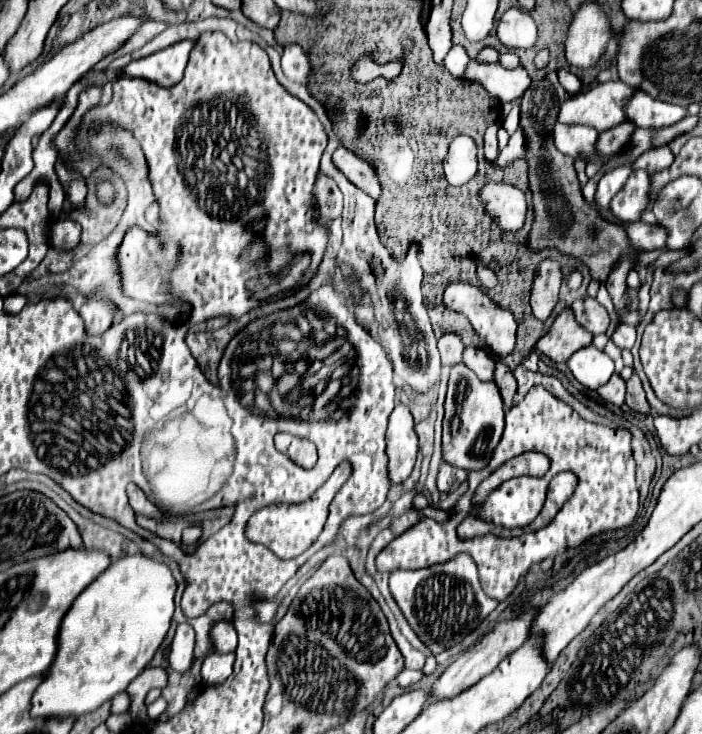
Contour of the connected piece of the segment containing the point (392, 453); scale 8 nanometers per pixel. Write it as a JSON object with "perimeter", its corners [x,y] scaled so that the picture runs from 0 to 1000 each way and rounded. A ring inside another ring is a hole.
{"perimeter":[[[563,552],[560,563],[554,565],[548,601],[554,620],[554,653],[557,658],[571,658],[585,647],[597,612],[597,595],[588,584],[588,568],[580,552]]]}

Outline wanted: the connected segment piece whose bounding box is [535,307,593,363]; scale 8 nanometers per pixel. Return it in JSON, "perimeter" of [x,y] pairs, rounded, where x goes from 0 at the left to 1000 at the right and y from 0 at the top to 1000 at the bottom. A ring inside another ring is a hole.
{"perimeter":[[[808,418],[793,429],[785,448],[765,465],[762,478],[785,486],[791,495],[805,495],[819,478],[830,475],[842,465],[845,456],[819,437],[816,424]]]}

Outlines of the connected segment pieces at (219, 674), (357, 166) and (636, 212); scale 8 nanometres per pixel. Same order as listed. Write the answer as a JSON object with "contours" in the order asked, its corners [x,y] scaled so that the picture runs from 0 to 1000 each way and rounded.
{"contours":[[[[301,890],[292,895],[289,909],[286,909],[286,922],[292,933],[309,933],[318,931],[329,914],[332,914],[332,901],[335,901],[335,890]]],[[[480,200],[474,208],[474,222],[503,252],[509,252],[514,260],[520,260],[531,271],[540,271],[543,252],[531,228],[523,219],[517,219],[514,214],[509,214],[491,200]]],[[[915,230],[903,232],[890,252],[882,257],[882,263],[870,271],[868,282],[885,301],[910,301],[922,279],[922,260],[925,237]]]]}

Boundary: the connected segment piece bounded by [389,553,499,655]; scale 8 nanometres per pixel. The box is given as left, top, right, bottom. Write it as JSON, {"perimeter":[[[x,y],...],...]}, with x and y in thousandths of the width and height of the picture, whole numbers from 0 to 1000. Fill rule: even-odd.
{"perimeter":[[[654,753],[645,759],[645,764],[634,764],[608,775],[560,778],[554,786],[554,802],[583,851],[617,892],[631,890],[634,881],[640,884],[648,876],[657,876],[711,824],[685,802],[679,770],[665,753]]]}

